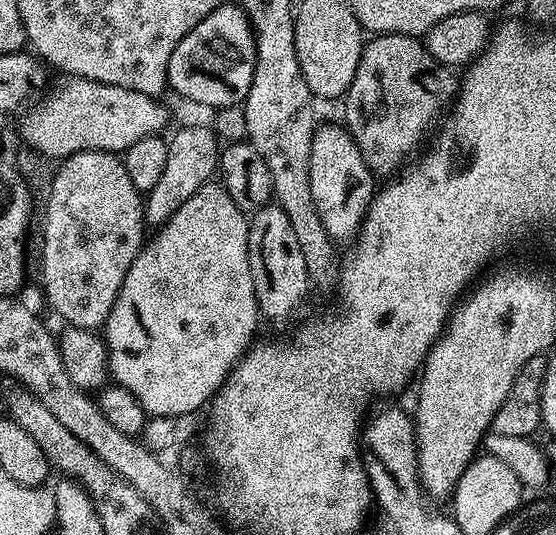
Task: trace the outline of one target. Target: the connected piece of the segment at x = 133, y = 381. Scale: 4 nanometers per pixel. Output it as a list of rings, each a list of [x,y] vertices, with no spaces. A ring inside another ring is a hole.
[[[213,180],[206,183],[170,220],[155,231],[156,234],[147,239],[141,246],[138,256],[134,256],[134,264],[130,264],[130,272],[122,282],[118,300],[110,312],[110,316],[103,324],[102,337],[104,345],[108,348],[108,373],[111,381],[118,386],[124,386],[136,397],[144,413],[153,418],[158,416],[178,416],[179,414],[196,414],[200,409],[207,407],[215,395],[220,391],[220,385],[228,379],[237,362],[243,358],[249,346],[253,345],[256,334],[256,321],[261,321],[260,305],[256,302],[254,280],[250,276],[250,260],[248,259],[248,218],[245,211],[230,200],[219,181]]]

